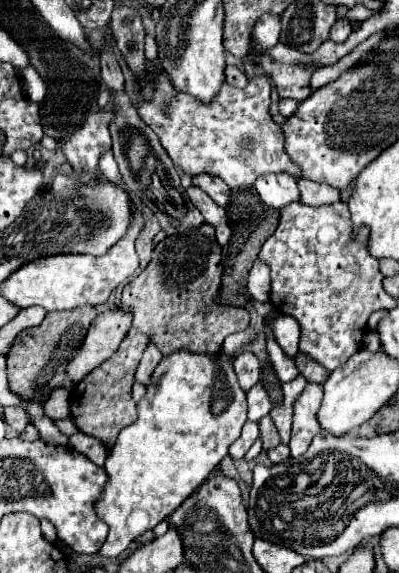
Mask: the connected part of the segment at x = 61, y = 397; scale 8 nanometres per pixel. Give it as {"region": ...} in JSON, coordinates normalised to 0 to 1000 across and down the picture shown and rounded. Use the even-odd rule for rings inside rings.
{"region":[[[140,679],[130,682],[125,696],[115,700],[115,728],[130,735],[145,731],[170,731],[175,728],[175,686],[165,679]]]}

